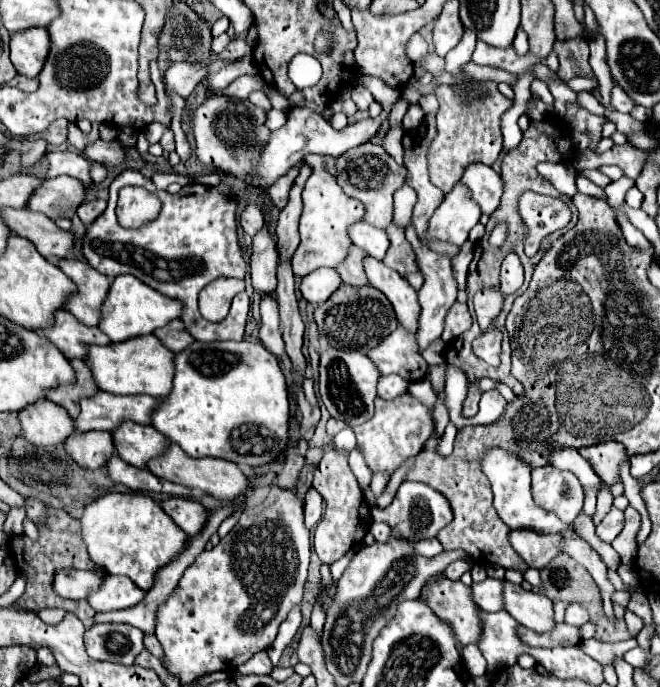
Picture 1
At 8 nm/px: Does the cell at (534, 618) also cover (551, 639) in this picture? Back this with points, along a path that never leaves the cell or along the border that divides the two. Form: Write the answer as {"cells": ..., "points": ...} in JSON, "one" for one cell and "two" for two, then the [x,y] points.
{"cells":"two","points":[[520,625],[524,626],[525,628],[528,628],[529,630],[533,630],[533,632],[544,634],[547,632],[552,632],[555,629],[556,623]]}

